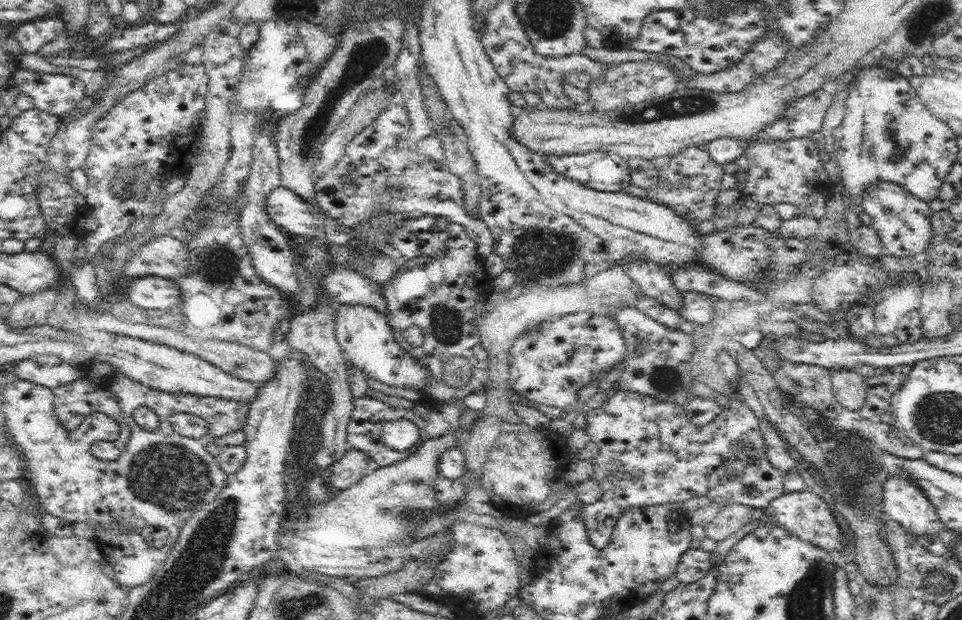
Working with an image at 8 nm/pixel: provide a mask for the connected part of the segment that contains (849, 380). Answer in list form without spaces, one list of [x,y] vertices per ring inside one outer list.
[[[866,368],[860,371],[838,369],[831,375],[832,392],[840,405],[851,413],[851,421],[855,421],[866,400],[865,373]]]

